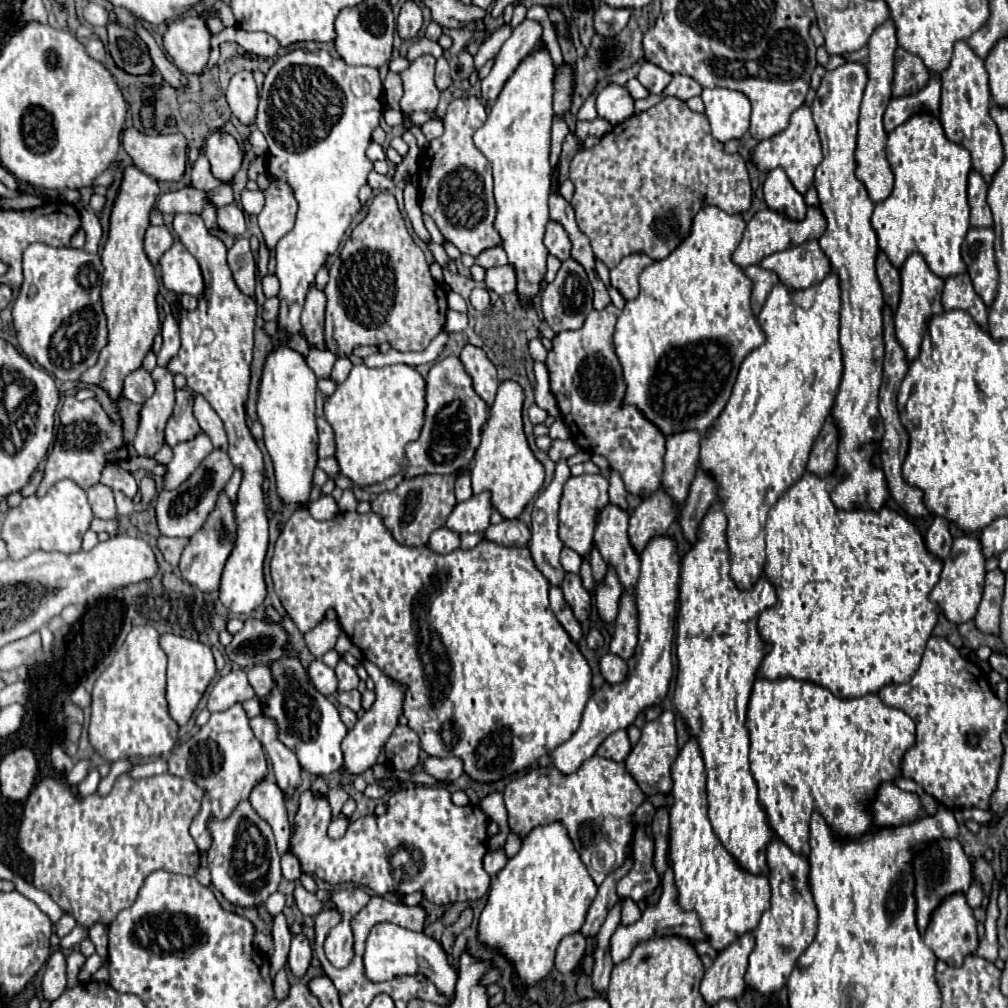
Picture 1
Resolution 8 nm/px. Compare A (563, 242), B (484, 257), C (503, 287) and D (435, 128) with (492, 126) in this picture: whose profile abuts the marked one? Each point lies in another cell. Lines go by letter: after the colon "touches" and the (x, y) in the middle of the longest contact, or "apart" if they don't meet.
A: touches (544, 237)
B: touches (505, 253)
C: touches (515, 273)
D: apart

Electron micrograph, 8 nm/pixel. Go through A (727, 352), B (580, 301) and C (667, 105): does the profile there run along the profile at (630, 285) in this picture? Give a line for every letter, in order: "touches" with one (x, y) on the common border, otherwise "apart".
A: touches (638, 281)
B: apart
C: touches (634, 253)

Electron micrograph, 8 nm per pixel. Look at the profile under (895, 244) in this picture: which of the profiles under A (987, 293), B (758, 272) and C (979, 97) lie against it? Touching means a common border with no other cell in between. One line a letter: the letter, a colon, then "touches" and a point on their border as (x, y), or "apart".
A: touches (960, 250)
B: apart
C: touches (955, 141)

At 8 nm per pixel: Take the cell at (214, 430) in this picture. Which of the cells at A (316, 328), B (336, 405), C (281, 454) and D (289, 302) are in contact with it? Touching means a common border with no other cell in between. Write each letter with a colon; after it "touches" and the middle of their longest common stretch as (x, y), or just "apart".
A: apart
B: apart
C: apart
D: apart

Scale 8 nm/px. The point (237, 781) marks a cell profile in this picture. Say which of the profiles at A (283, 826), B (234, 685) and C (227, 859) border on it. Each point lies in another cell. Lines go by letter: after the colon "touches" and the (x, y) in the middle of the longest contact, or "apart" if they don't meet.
A: touches (253, 787)
B: touches (227, 708)
C: touches (221, 820)

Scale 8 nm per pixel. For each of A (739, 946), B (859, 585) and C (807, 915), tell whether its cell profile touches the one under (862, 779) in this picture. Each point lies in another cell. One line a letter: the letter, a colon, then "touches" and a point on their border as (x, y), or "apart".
A: apart
B: touches (818, 684)
C: touches (789, 847)

